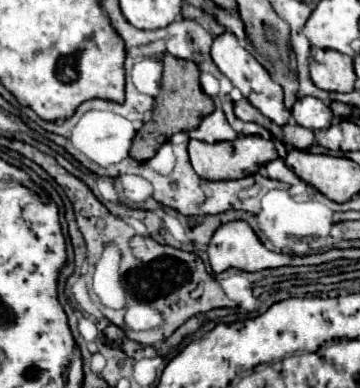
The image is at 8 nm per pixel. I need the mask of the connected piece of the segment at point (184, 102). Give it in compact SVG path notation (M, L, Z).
M172 55L162 57L164 63L164 75L162 75L162 89L156 97L156 105L152 111L152 117L140 127L140 131L134 137L130 157L136 161L148 161L156 155L158 147L168 141L174 133L190 131L200 125L202 117L210 115L214 111L214 101L202 91L200 87L200 71L196 63L176 59Z

